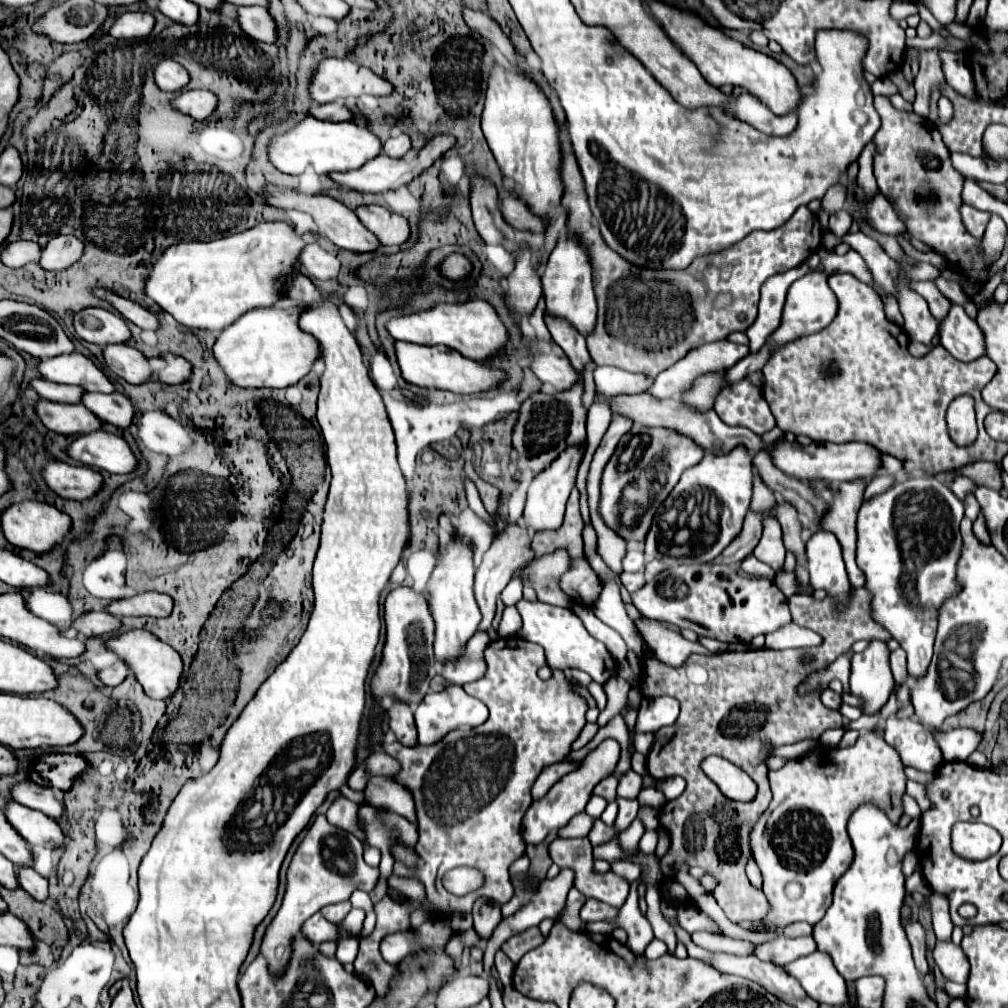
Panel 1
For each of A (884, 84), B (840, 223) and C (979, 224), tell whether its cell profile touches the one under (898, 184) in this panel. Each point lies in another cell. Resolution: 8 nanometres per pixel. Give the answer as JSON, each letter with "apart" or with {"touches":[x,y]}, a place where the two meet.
{"A":{"touches":[881,95]},"B":"apart","C":{"touches":[964,225]}}

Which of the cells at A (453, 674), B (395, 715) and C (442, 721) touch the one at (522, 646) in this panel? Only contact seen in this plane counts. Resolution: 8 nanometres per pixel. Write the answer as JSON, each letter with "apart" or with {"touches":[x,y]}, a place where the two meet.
{"A":{"touches":[485,665]},"B":{"touches":[406,745]},"C":{"touches":[463,727]}}

